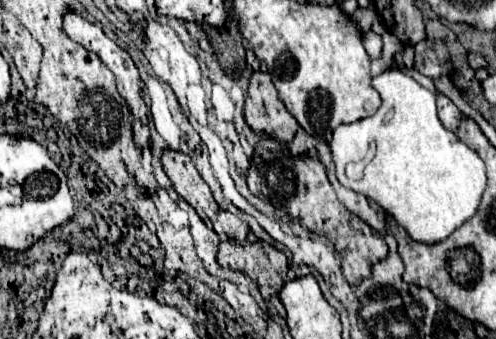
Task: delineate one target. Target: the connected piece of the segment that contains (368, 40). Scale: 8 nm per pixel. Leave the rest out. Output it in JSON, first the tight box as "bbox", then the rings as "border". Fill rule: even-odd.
{"bbox":[364,30,382,60],"border":[[[370,30],[368,34],[364,34],[364,48],[366,48],[370,60],[380,58],[380,54],[382,54],[382,38]]]}

